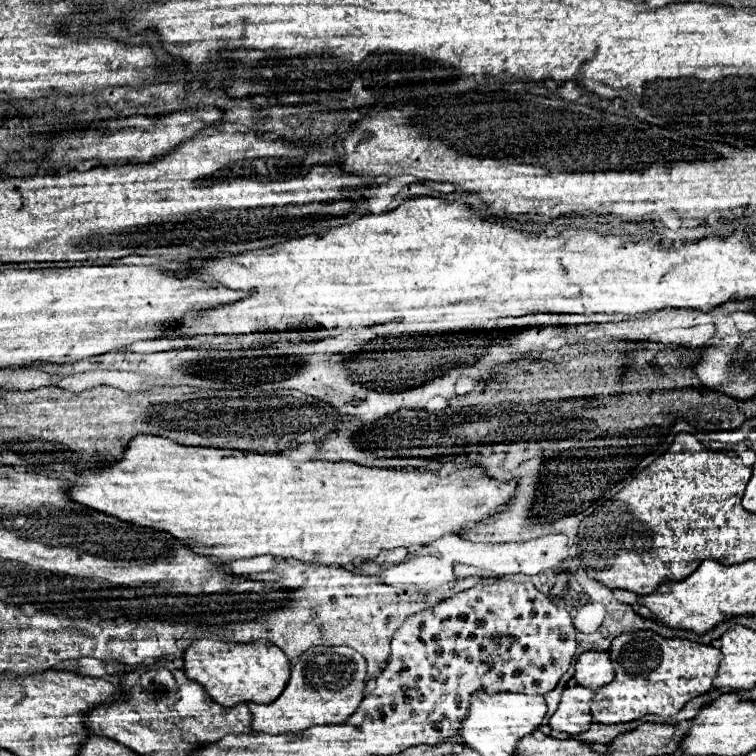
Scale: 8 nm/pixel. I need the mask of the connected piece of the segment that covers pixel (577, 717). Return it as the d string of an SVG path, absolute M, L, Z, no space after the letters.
M568 686L562 692L562 700L556 714L550 718L550 728L566 732L570 736L586 732L592 724L592 714L588 704L592 698L594 698L592 690L582 686Z

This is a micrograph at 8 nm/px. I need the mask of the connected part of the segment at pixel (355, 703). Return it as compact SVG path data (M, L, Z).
M316 646L306 650L298 664L292 666L292 676L286 690L272 704L248 704L254 716L252 728L264 734L300 732L316 724L344 724L360 706L366 690L366 660L348 646Z

